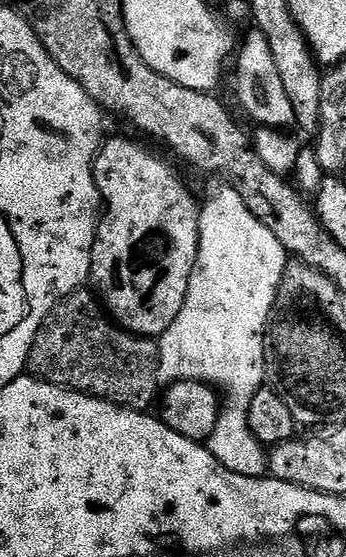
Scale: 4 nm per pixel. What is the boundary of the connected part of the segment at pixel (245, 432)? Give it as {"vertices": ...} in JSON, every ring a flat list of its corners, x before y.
{"vertices":[[231,187,220,189,208,202,203,202,200,211,200,246,194,271,188,280,186,299,178,319,170,323,163,337,159,338,160,366,158,383,161,387,172,385,176,381,205,381,222,394,220,418,214,431,206,442,209,451,222,463,238,475,263,477,268,473,269,450,250,431,250,403,254,395,266,381,264,364,264,335,268,327,268,317,272,314,272,304,289,263,290,255,274,239,270,227,266,227,246,207,242,195]]}

